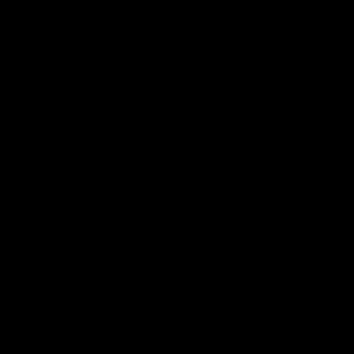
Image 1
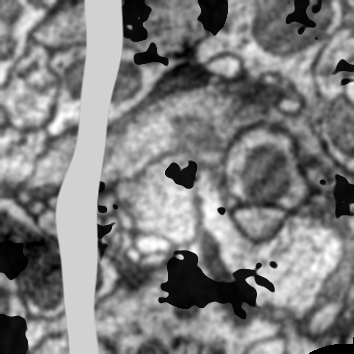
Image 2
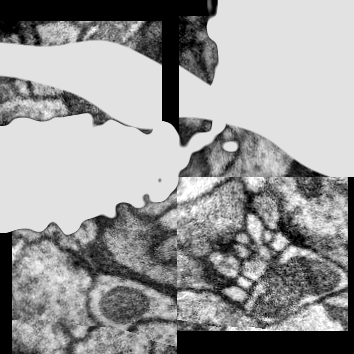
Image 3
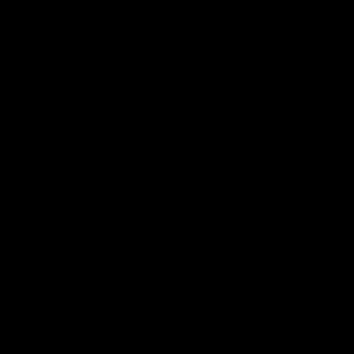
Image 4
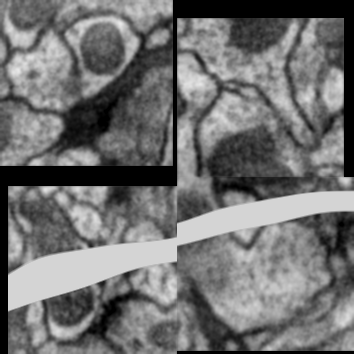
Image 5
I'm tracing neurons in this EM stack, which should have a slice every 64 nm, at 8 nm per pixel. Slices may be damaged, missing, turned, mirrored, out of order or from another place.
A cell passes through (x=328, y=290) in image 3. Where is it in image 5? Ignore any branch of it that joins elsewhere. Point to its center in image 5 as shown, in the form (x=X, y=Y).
(x=72, y=298)

